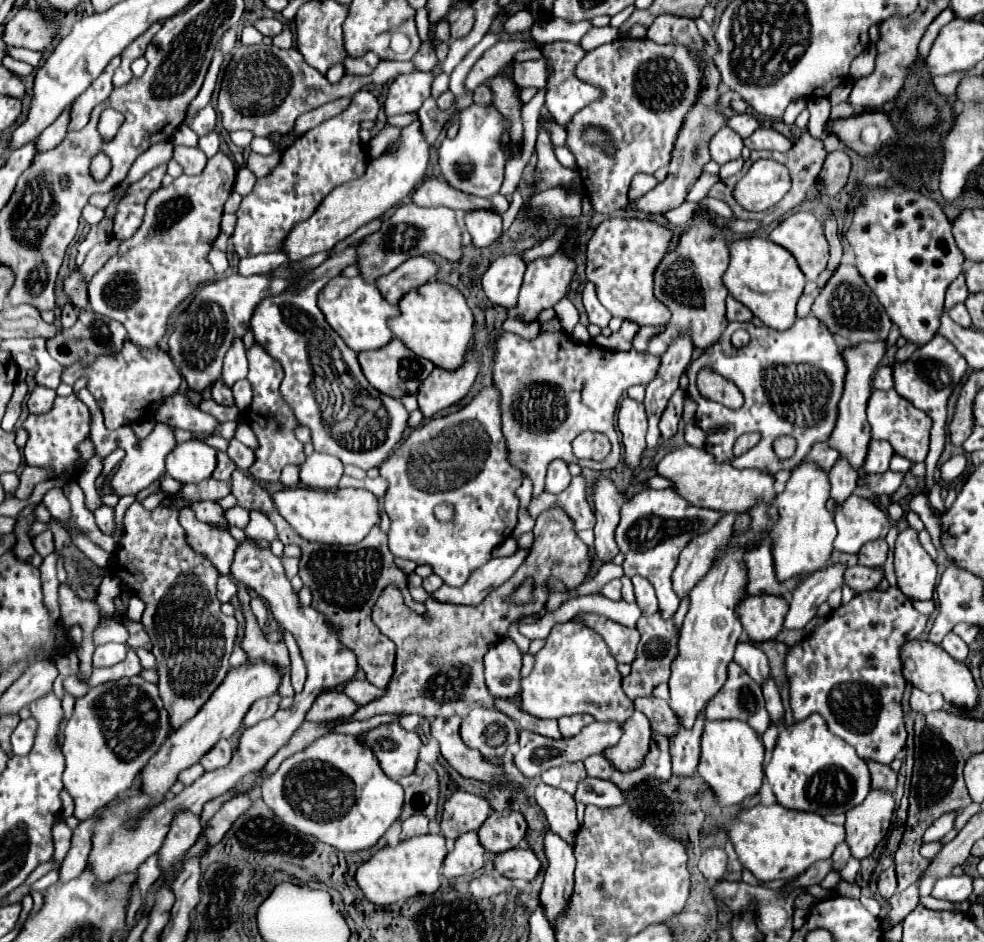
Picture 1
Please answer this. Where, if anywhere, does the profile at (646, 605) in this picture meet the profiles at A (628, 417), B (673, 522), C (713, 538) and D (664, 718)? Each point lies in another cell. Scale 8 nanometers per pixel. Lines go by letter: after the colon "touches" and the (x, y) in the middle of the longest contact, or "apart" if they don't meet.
A: apart
B: touches (652, 587)
C: apart
D: apart

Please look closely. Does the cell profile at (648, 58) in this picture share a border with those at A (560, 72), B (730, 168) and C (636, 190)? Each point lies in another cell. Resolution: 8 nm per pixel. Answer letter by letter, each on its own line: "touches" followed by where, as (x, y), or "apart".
A: touches (588, 84)
B: apart
C: touches (631, 182)

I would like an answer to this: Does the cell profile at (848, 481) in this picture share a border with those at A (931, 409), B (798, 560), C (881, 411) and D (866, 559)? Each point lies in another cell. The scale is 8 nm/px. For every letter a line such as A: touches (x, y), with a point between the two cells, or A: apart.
A: apart
B: touches (829, 485)
C: apart
D: apart

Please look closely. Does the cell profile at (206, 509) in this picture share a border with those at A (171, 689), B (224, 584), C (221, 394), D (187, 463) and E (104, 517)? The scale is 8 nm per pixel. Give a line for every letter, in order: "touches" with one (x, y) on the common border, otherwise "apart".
A: touches (203, 500)
B: apart
C: apart
D: apart
E: apart

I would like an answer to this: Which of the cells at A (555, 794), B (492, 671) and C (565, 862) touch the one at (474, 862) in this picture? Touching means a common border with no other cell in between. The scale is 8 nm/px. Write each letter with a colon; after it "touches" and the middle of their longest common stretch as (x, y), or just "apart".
A: apart
B: apart
C: apart

